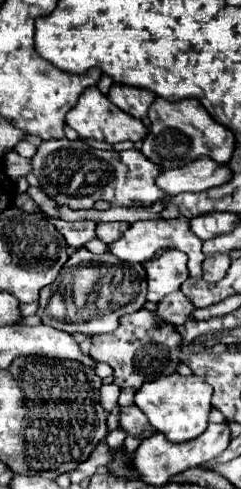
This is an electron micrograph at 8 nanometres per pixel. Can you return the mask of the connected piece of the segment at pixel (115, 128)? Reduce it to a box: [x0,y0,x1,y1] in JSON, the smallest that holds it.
[65,87,147,145]

